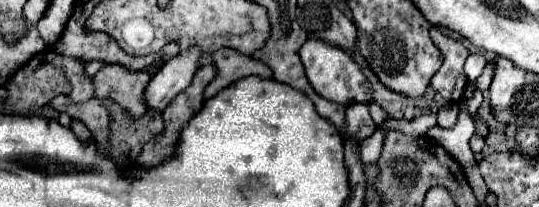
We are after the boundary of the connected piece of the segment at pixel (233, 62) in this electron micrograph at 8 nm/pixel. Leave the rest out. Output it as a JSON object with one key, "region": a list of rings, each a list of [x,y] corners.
{"region":[[[218,49],[214,53],[214,67],[216,67],[216,77],[204,89],[204,99],[214,97],[220,89],[228,87],[230,83],[242,77],[250,77],[250,75],[258,75],[264,79],[272,77],[272,71],[268,65],[260,63],[258,59],[252,59],[250,55],[238,53],[234,49]]]}

